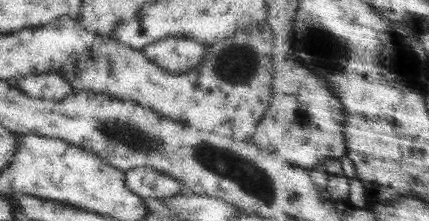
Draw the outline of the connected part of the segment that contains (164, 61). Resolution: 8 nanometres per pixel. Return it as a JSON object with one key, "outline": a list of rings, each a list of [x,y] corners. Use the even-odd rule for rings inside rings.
{"outline":[[[165,37],[141,51],[151,63],[175,74],[194,68],[204,58],[205,52],[206,45],[191,38],[177,37]]]}

